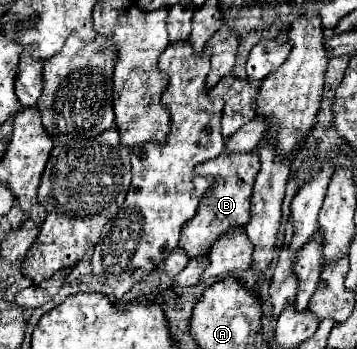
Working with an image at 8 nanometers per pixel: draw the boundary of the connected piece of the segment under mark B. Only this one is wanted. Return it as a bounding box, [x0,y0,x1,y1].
[180,152,260,258]

